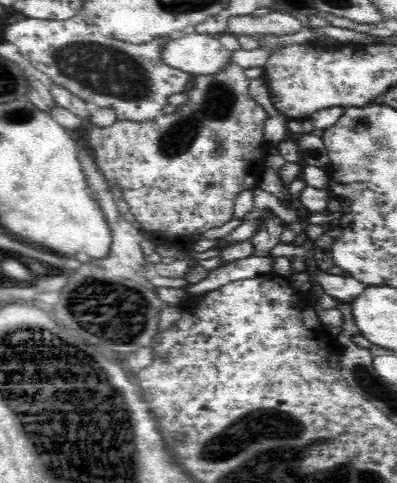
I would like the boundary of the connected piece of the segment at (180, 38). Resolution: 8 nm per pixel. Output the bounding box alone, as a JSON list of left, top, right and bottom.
[161,31,231,75]

